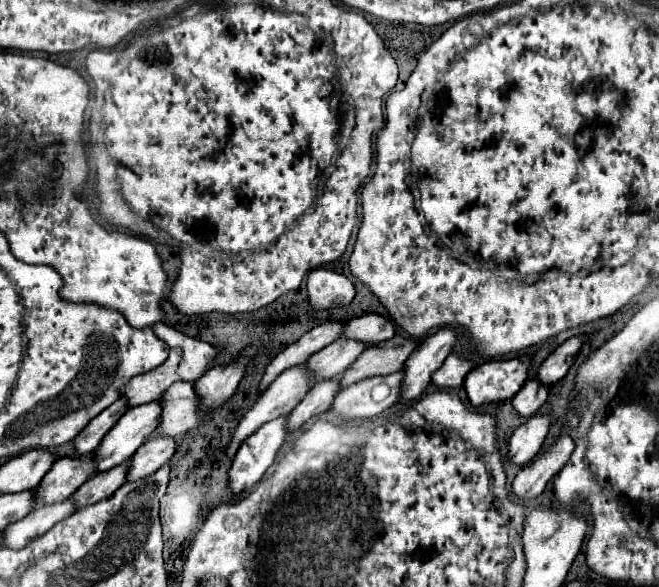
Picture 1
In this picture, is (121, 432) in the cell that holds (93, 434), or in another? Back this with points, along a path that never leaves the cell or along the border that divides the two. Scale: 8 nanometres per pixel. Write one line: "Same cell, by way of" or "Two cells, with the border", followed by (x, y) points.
Two cells, with the border (94, 453), (98, 445), (103, 441), (105, 434), (117, 424), (121, 416), (124, 416), (130, 407)

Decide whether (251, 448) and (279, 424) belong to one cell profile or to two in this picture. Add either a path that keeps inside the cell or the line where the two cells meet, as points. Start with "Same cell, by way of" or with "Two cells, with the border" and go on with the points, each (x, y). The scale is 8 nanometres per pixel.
Same cell, by way of (260, 437)

